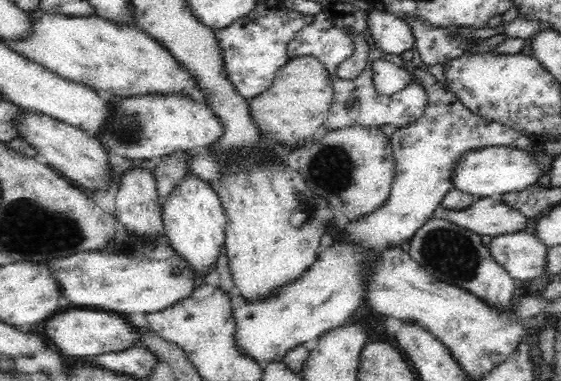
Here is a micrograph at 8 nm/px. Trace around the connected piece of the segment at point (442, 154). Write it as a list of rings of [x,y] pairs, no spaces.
[[[378,60],[372,64],[372,71],[380,94],[396,94],[413,83],[420,85],[427,95],[424,113],[416,121],[396,128],[389,137],[395,176],[384,205],[356,221],[346,221],[336,241],[320,251],[302,277],[255,300],[234,293],[232,307],[239,348],[260,364],[282,360],[290,349],[318,339],[320,334],[352,317],[368,295],[371,261],[390,249],[401,248],[433,218],[444,197],[456,187],[455,172],[460,157],[474,149],[490,146],[516,146],[529,150],[534,147],[533,138],[476,115],[425,67],[408,71],[398,64]]]

